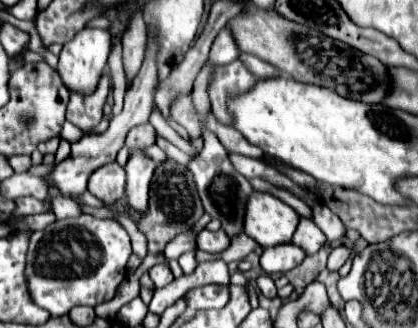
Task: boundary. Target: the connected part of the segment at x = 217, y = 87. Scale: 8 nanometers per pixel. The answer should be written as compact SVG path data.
M239 60L217 68L213 84L209 84L209 100L211 100L211 110L219 122L231 124L231 118L227 114L227 96L249 90L255 84L255 80L257 78L249 74L249 70Z

